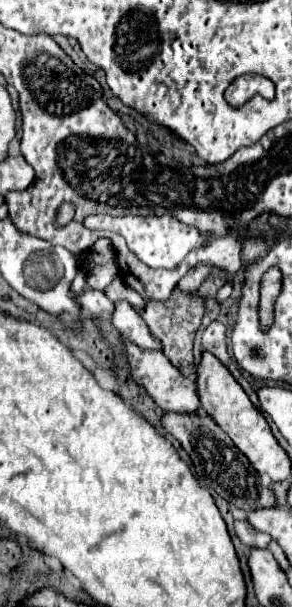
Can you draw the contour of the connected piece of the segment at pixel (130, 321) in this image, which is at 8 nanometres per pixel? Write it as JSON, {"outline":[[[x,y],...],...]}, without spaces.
{"outline":[[[125,300],[115,302],[115,312],[113,312],[113,326],[131,342],[135,342],[141,348],[151,348],[151,350],[161,350],[161,344],[151,338],[151,332],[139,312],[127,304]]]}

